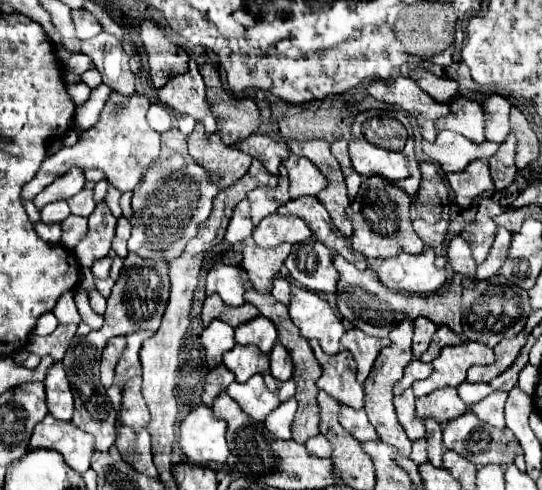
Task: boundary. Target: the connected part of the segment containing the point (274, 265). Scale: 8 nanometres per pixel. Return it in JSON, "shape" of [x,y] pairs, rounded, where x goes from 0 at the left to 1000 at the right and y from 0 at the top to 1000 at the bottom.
{"shape":[[[465,488],[450,492],[446,541],[472,594],[483,594],[483,598],[498,594],[506,561],[524,541],[528,520],[535,520],[535,508],[539,508],[539,500],[531,500],[531,496],[524,496],[517,504],[502,504],[502,508],[483,508],[483,504],[469,500]]]}

